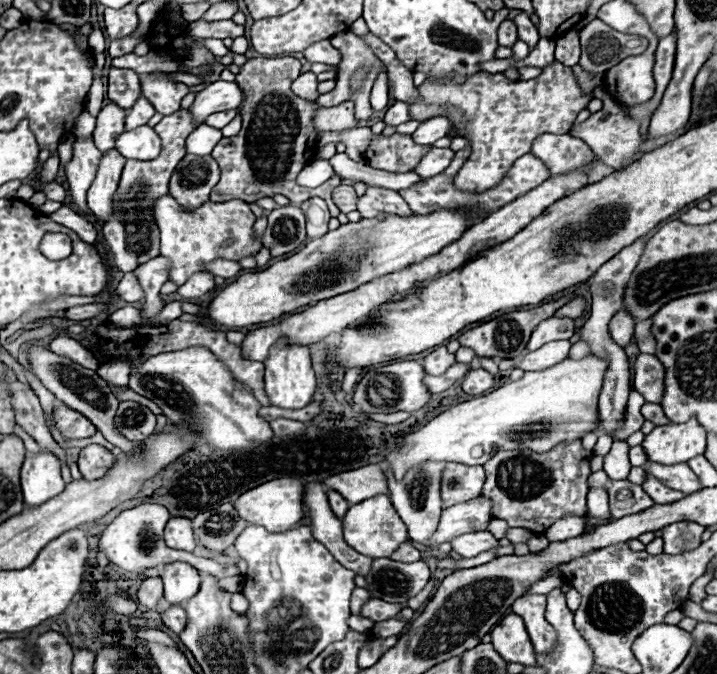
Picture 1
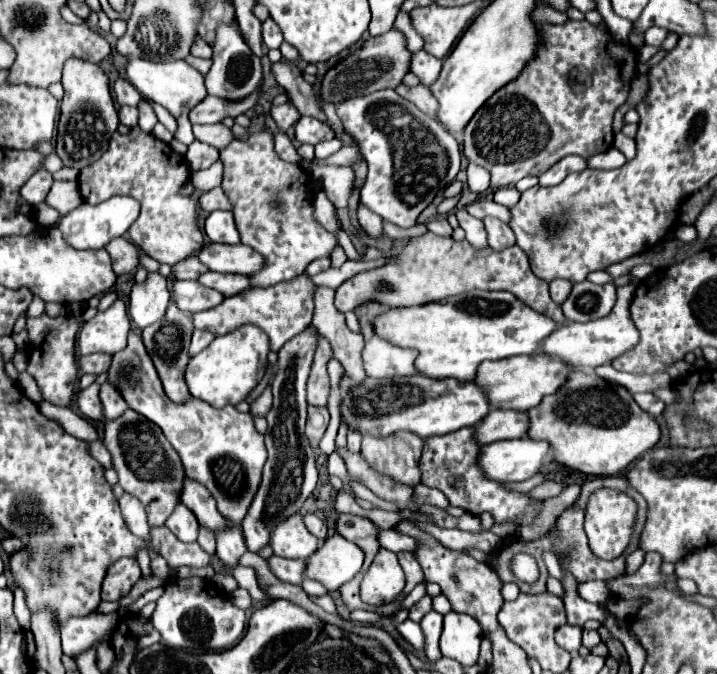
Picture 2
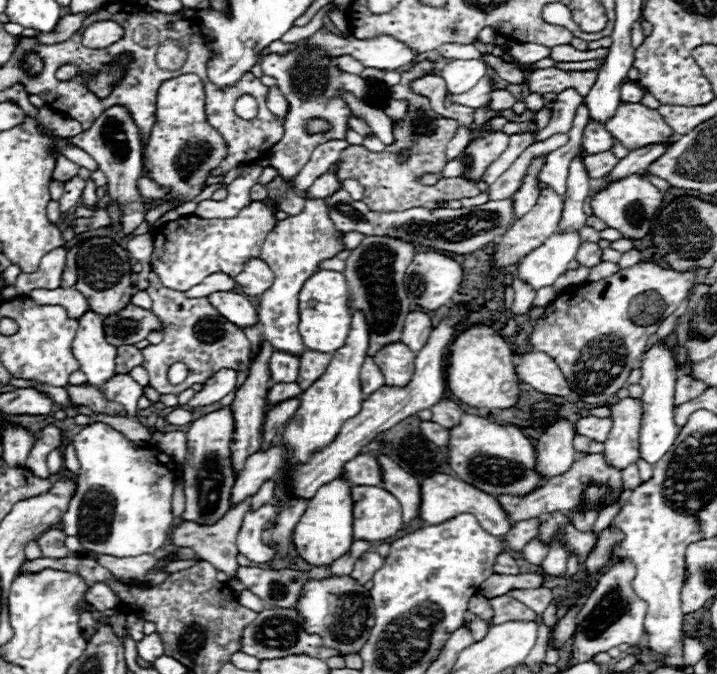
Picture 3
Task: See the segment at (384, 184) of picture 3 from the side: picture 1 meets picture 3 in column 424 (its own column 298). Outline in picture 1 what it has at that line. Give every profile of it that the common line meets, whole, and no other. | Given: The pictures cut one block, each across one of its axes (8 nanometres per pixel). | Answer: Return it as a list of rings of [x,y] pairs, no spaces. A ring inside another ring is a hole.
[[[258,56],[250,58],[246,64],[240,66],[236,82],[244,88],[246,94],[244,104],[240,106],[242,130],[236,136],[222,138],[212,152],[214,160],[222,170],[220,182],[210,192],[212,202],[226,202],[234,198],[256,202],[264,196],[284,194],[294,204],[302,204],[312,196],[320,196],[326,200],[334,218],[340,214],[340,210],[332,202],[332,190],[340,186],[338,176],[334,178],[334,182],[322,184],[320,190],[308,190],[296,184],[298,172],[306,166],[306,162],[312,160],[316,152],[318,136],[318,130],[314,128],[316,106],[304,104],[304,100],[294,96],[290,90],[290,84],[292,80],[296,80],[296,76],[300,76],[300,62],[292,56]]]

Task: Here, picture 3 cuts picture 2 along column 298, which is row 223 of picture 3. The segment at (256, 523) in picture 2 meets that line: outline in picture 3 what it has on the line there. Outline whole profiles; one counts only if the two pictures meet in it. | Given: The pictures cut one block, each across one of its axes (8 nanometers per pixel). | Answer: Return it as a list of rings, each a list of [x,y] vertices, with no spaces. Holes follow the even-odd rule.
[[[344,188],[334,192],[332,196],[326,196],[324,200],[328,204],[330,218],[336,224],[336,228],[340,228],[340,232],[360,232],[364,236],[394,236],[454,254],[470,254],[488,242],[500,240],[500,236],[508,230],[510,222],[516,220],[510,200],[490,200],[482,206],[460,208],[460,210],[440,208],[430,212],[426,208],[410,208],[404,212],[390,212],[390,214],[370,212],[364,202],[352,200]]]

